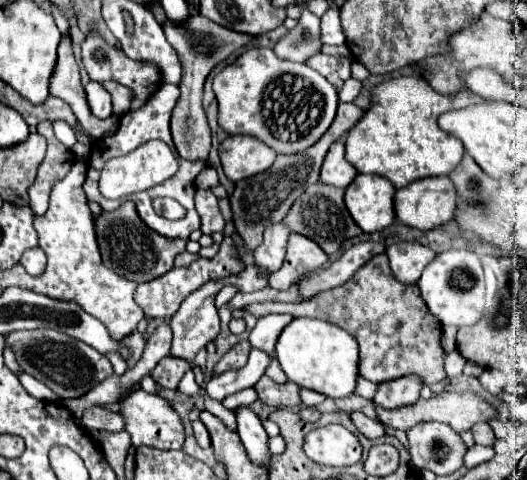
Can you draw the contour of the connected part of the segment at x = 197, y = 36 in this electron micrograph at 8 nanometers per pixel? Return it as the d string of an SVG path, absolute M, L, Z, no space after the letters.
M189 16L185 24L173 24L171 20L165 20L163 24L165 36L169 44L177 50L177 56L183 64L183 74L179 82L181 96L173 108L171 116L171 136L175 142L175 148L181 158L185 160L207 160L209 158L209 148L211 148L211 132L207 124L207 116L203 110L203 84L213 66L217 66L221 60L225 60L233 50L239 50L255 40L255 36L245 36L241 32L233 32L225 26L213 24L211 20L205 20L205 16Z

